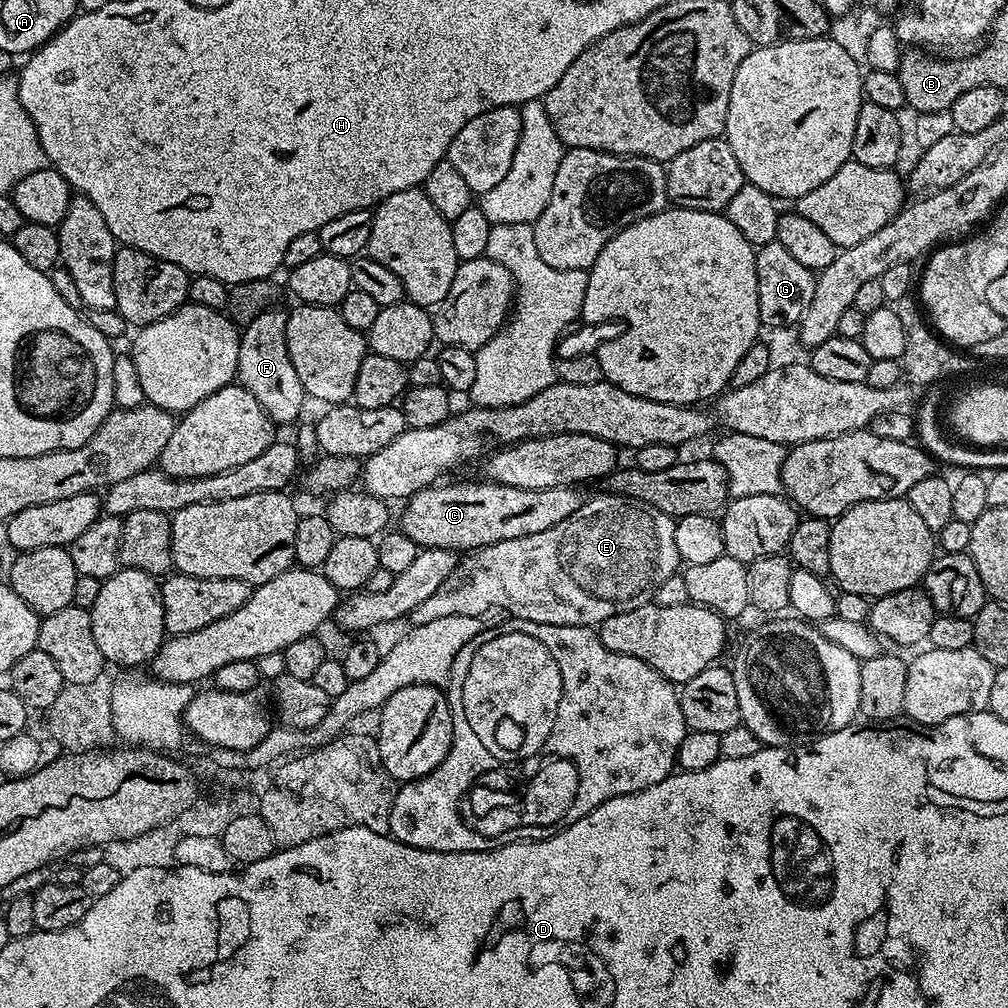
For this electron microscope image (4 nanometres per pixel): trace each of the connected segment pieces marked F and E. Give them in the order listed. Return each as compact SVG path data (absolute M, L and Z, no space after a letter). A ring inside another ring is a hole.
M273 310L266 314L258 314L254 322L243 325L238 346L238 366L236 380L243 388L250 390L262 406L273 425L295 425L301 419L300 411L305 398L302 378L298 378L298 370L290 362L290 350L286 346L286 322L288 312Z
M603 495L585 499L584 505L574 510L566 522L558 522L558 526L550 526L550 530L542 530L542 534L469 551L462 562L457 563L450 578L446 578L422 606L408 613L407 623L415 626L451 616L483 617L487 608L501 608L508 612L504 614L518 620L586 628L599 626L614 614L653 603L658 586L662 586L666 578L677 575L682 564L675 541L676 520L654 506L646 506L646 502Z

